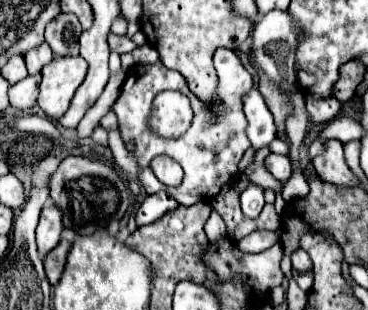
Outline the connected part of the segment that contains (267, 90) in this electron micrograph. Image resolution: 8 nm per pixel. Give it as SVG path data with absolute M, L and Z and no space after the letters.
M260 80L258 90L262 92L270 112L274 114L274 120L278 126L278 138L288 142L288 138L284 136L284 116L288 116L288 100L284 100L284 96L280 96L280 92L276 92L276 88L272 88L272 84L268 84L268 80Z

